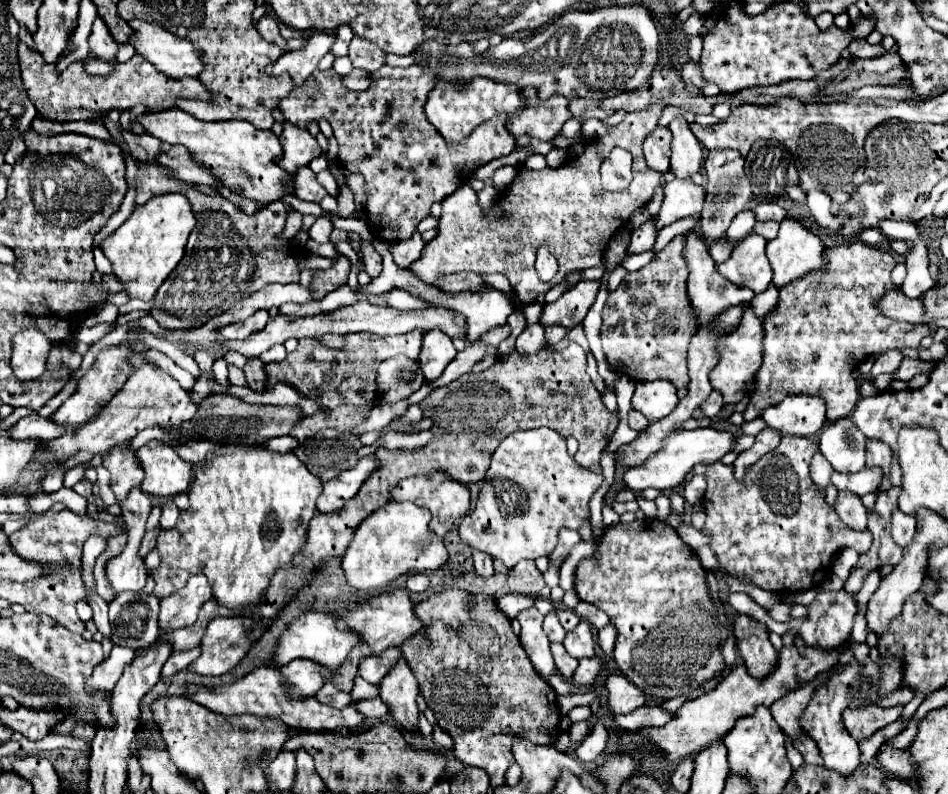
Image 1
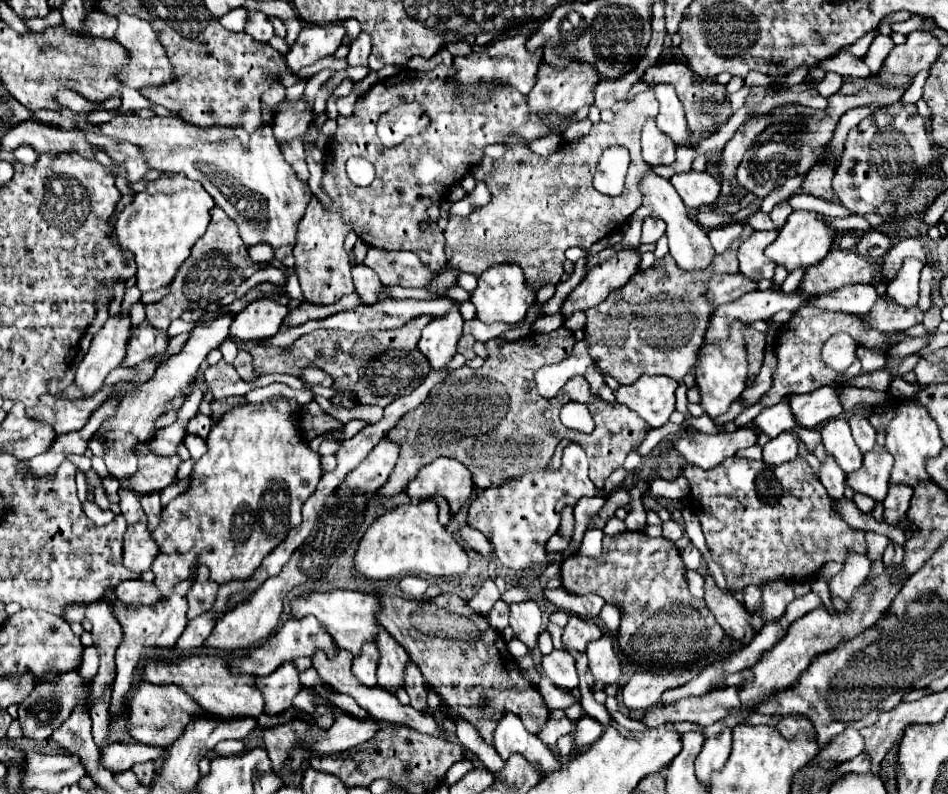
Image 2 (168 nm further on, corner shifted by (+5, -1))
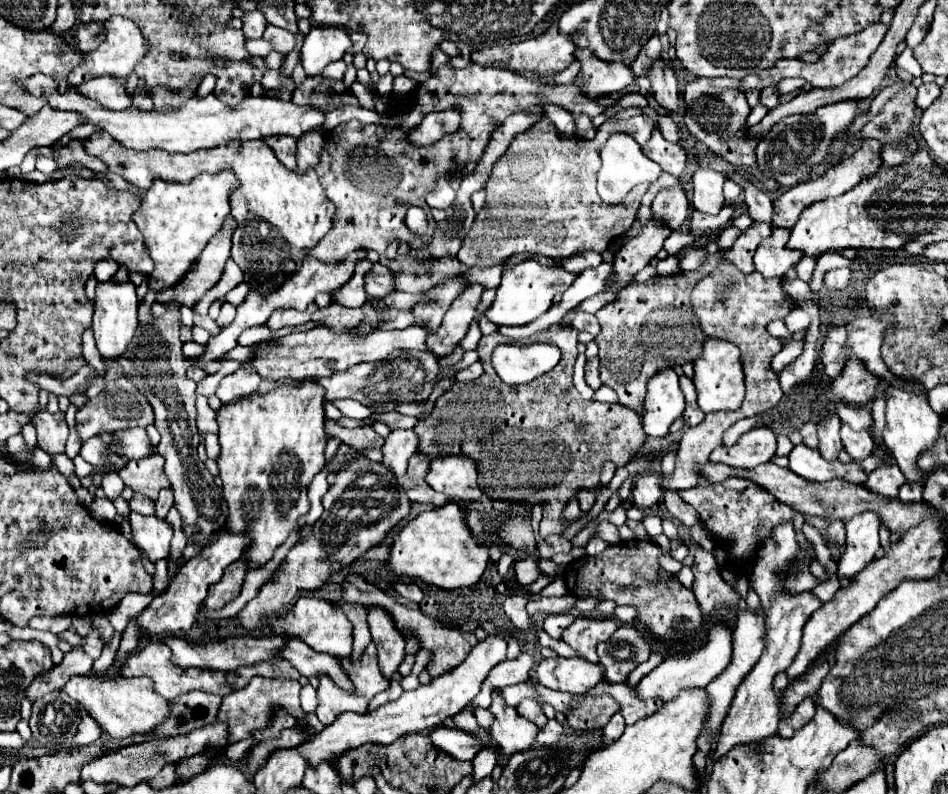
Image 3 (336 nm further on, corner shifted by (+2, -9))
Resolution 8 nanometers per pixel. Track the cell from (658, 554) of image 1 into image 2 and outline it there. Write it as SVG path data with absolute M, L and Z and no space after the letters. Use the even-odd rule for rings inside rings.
M623 531L619 535L605 535L603 537L603 563L595 559L571 555L561 563L561 583L573 595L587 595L595 593L605 599L605 603L619 607L621 623L617 633L617 643L621 653L639 665L649 665L649 657L659 657L663 667L687 667L689 663L697 663L695 659L707 659L709 655L719 651L721 639L725 633L721 625L715 621L711 611L707 609L703 599L695 599L689 593L685 581L685 565L673 541L665 537L649 537L643 531Z

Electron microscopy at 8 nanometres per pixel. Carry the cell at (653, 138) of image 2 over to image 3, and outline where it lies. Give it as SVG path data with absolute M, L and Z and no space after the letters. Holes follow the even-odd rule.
M660 129L652 131L652 137L642 147L642 151L644 151L644 155L648 159L652 159L654 163L658 163L662 167L662 171L666 171L666 173L670 173L674 177L682 175L682 169L686 165L686 151L682 149L682 145L666 141L662 137Z

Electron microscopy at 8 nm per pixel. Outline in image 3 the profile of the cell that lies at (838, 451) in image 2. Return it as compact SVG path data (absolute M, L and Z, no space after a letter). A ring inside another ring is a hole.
M842 425L840 433L842 433L842 445L846 447L846 451L854 461L862 461L872 453L874 441L870 431L852 431L850 427Z

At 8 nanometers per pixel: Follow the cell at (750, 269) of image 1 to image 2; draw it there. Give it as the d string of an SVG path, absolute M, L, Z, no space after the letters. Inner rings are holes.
M753 231L747 241L741 243L737 251L739 259L739 273L743 273L749 279L761 281L761 279L771 279L775 263L771 263L765 255L763 249L773 243L777 237L777 231Z

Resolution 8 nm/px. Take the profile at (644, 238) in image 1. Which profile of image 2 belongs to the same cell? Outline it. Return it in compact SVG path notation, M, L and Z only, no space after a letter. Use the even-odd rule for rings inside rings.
M645 217L643 221L643 237L641 243L657 243L657 239L665 233L665 223L659 217Z

